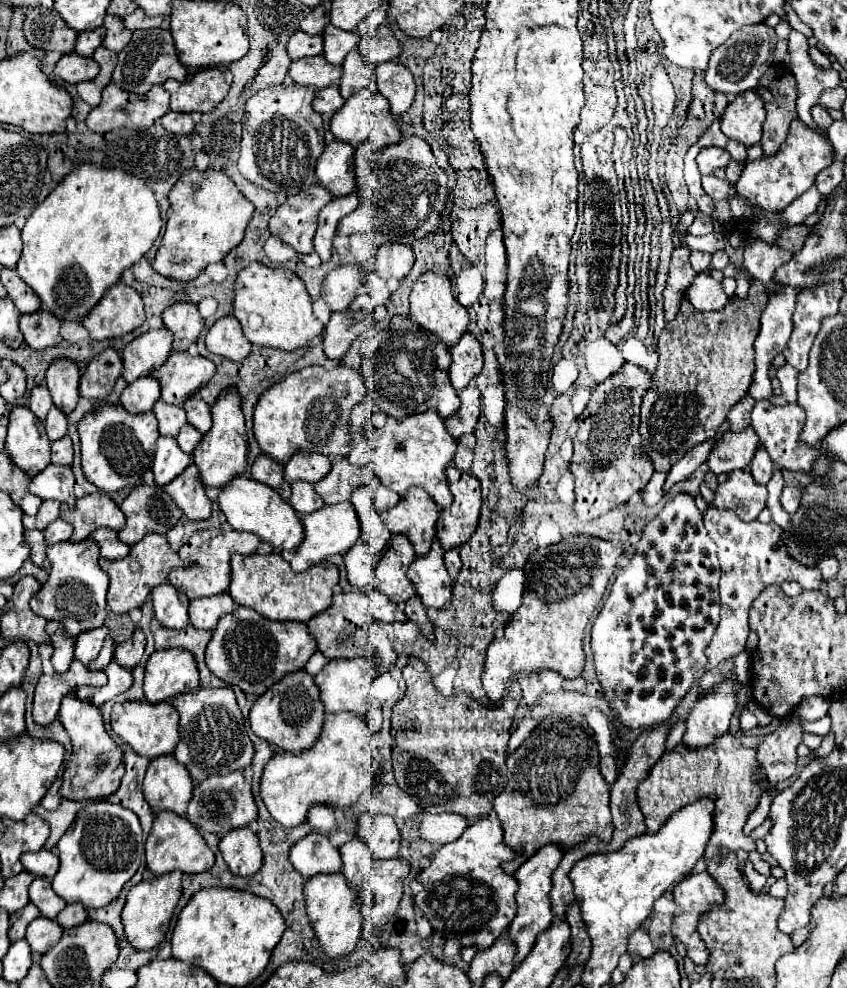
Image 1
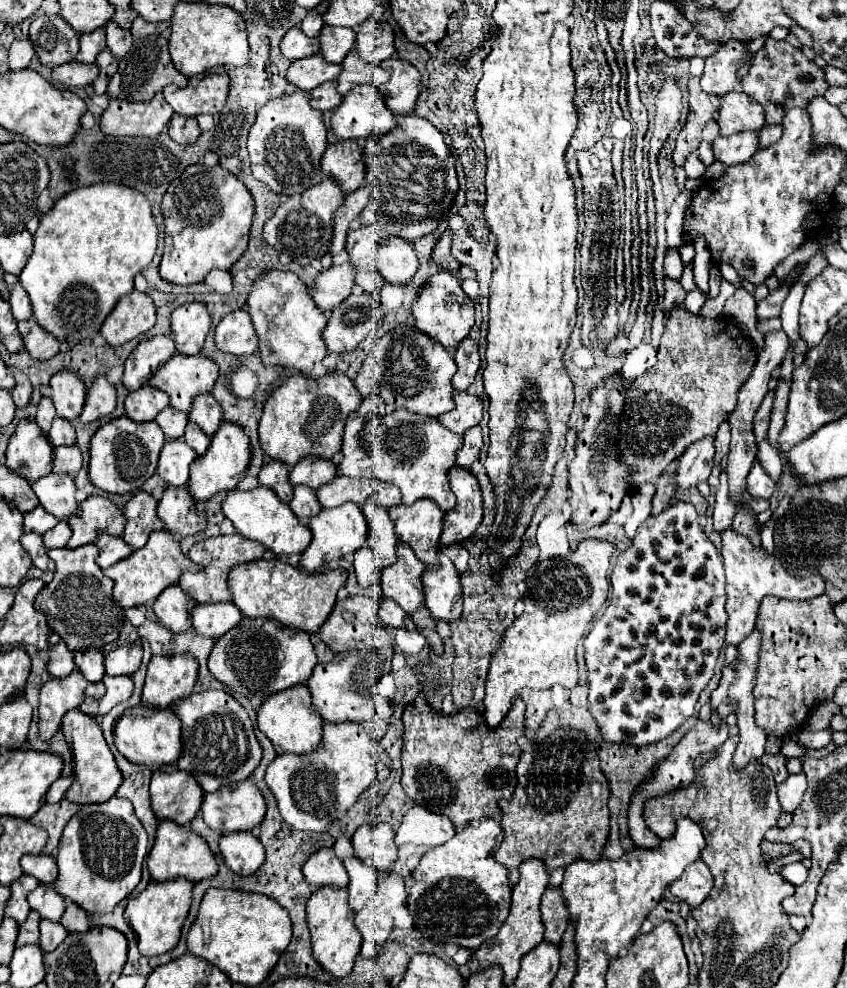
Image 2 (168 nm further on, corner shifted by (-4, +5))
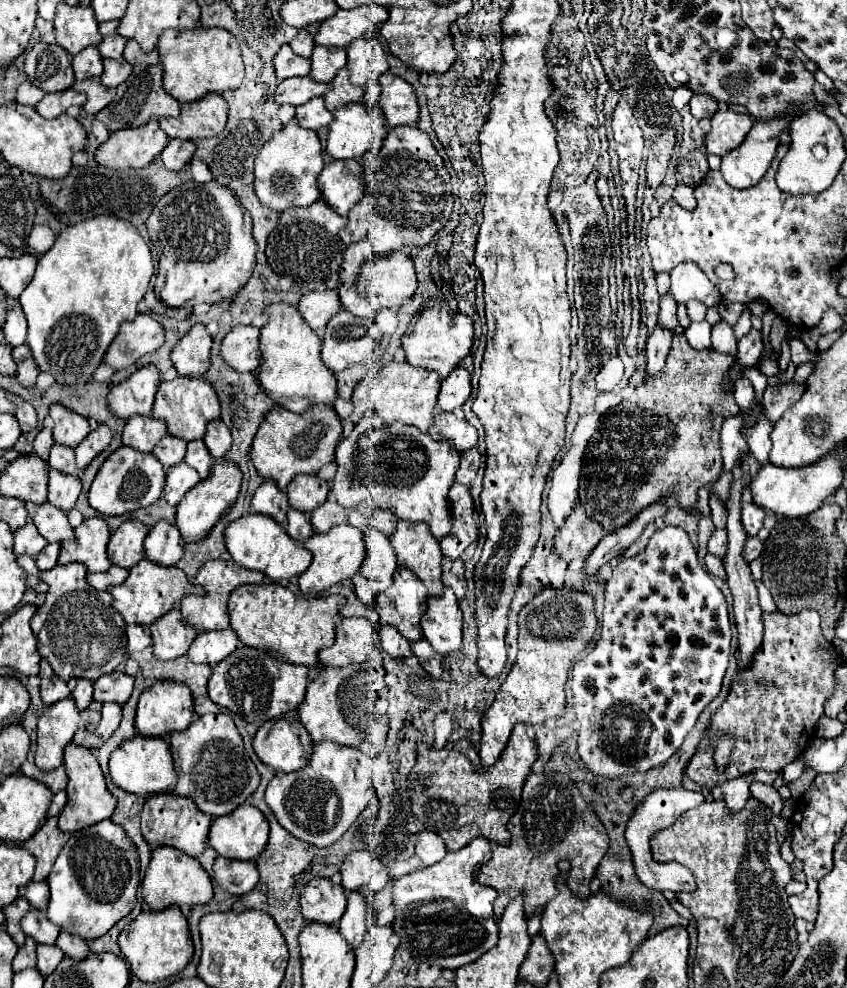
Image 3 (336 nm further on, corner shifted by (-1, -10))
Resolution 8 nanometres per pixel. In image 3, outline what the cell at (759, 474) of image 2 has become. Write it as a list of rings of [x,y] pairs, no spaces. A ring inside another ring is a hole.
[[[742,502],[742,526],[748,536],[756,536],[758,530],[762,528],[764,522],[764,510],[758,508],[756,504],[746,504]]]

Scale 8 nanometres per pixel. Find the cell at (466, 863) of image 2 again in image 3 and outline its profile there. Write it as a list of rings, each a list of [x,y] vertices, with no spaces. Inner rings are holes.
[[[476,838],[458,852],[448,852],[434,866],[406,874],[394,882],[392,928],[400,938],[400,946],[418,962],[438,964],[440,968],[458,970],[478,960],[498,942],[498,924],[492,904],[498,892],[476,880],[480,864],[490,858],[486,838]]]

